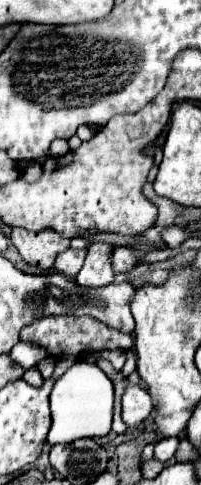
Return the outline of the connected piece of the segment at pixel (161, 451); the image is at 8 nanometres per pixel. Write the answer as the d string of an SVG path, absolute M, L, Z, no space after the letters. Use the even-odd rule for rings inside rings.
M163 438L163 440L159 440L155 444L155 458L167 462L169 458L173 458L173 454L177 450L177 444L179 444L179 438Z

